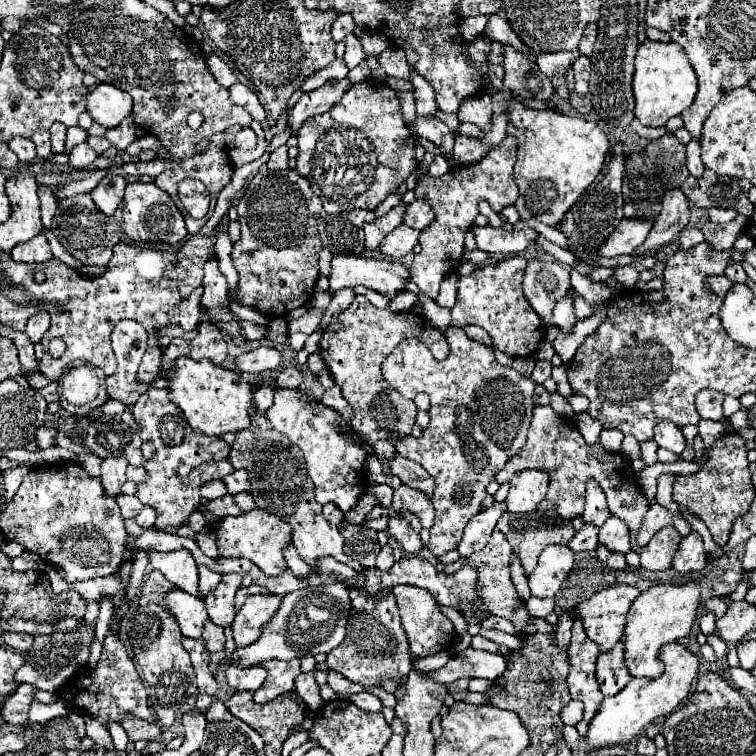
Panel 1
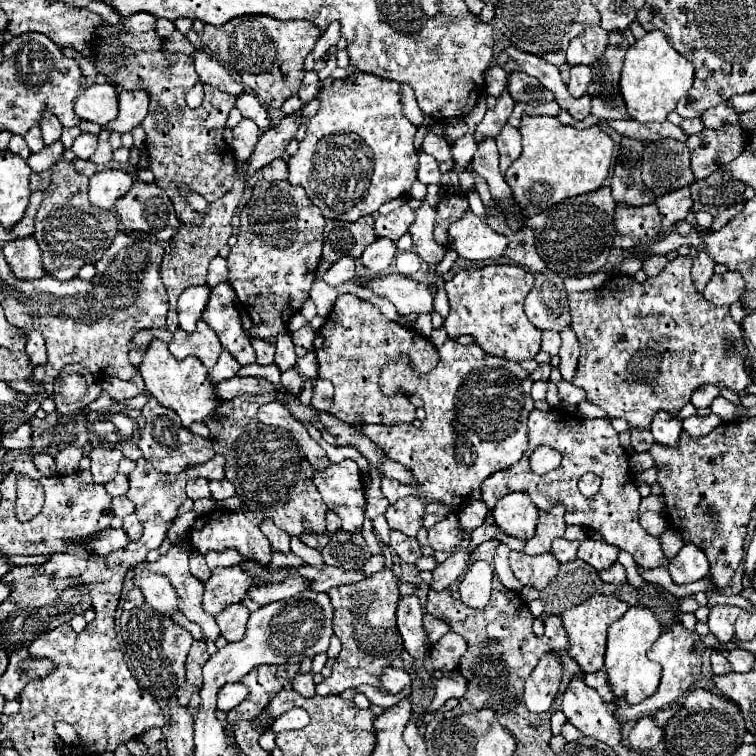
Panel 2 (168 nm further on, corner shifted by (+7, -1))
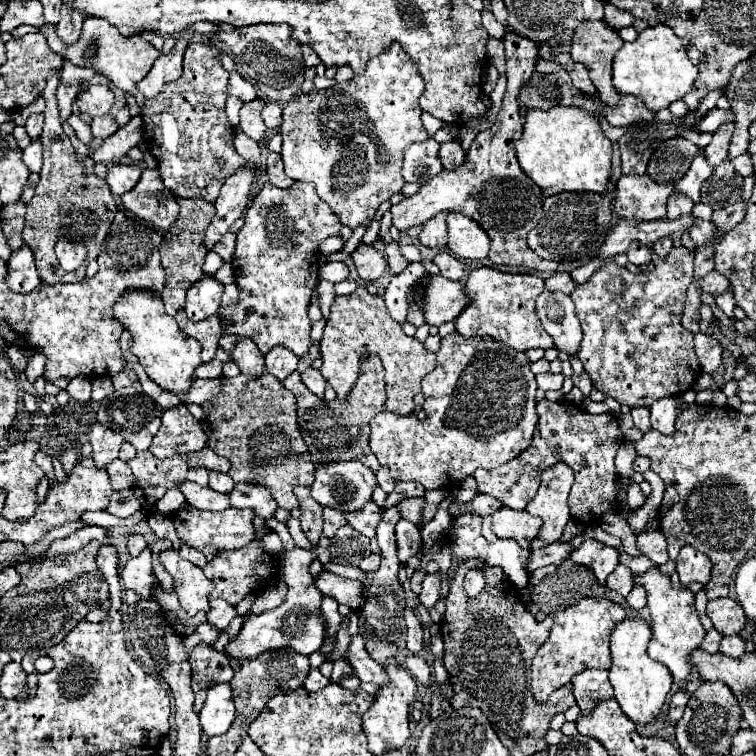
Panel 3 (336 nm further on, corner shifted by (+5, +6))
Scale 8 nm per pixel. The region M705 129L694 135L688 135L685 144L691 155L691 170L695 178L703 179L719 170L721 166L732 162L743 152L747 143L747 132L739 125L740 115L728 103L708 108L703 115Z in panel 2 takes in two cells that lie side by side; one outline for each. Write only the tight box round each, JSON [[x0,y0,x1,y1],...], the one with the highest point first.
[[701,103,740,130],[685,123,747,179]]

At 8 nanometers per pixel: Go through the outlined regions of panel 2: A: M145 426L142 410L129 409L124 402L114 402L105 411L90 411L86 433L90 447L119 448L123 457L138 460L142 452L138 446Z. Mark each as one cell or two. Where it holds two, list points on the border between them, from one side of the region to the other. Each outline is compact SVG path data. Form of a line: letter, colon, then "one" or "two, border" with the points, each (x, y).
A: one

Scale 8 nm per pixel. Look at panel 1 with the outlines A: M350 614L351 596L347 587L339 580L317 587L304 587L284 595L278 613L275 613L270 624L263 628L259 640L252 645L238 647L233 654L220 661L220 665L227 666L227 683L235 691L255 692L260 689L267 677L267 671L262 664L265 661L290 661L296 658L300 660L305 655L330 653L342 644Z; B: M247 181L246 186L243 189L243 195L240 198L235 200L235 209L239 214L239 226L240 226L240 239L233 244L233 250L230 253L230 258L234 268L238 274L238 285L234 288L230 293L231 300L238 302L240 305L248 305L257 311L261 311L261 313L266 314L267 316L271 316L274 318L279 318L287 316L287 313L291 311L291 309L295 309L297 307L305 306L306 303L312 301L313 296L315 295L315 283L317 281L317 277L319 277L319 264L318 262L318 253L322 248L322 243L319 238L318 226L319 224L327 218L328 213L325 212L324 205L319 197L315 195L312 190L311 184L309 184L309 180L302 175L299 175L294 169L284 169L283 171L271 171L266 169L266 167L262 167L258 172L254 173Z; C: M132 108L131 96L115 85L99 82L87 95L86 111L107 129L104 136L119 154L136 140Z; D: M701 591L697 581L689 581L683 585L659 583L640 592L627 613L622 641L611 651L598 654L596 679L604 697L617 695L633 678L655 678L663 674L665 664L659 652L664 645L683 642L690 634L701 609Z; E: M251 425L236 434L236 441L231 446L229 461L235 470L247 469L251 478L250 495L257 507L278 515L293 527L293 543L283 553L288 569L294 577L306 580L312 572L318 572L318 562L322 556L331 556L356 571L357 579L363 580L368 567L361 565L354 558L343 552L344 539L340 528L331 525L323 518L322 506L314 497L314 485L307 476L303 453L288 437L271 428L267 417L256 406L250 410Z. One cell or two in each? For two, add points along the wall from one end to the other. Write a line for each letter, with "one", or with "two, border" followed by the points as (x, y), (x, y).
A: two, border (261, 664), (243, 666), (236, 662), (231, 662), (226, 665)
B: one
C: two, border (131, 116), (128, 116), (120, 124), (107, 130)
D: two, border (622, 640), (624, 662), (634, 677)
E: two, border (292, 543), (298, 556), (312, 571)

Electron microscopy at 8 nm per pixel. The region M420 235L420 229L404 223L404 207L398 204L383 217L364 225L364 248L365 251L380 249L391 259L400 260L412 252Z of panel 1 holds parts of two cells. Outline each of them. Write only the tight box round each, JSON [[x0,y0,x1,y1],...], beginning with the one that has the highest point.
[[364,204,404,251],[380,222,420,259]]

